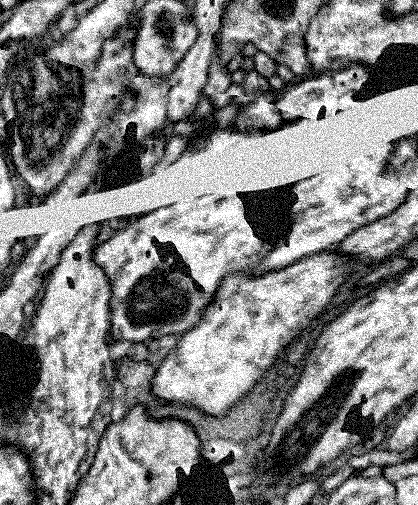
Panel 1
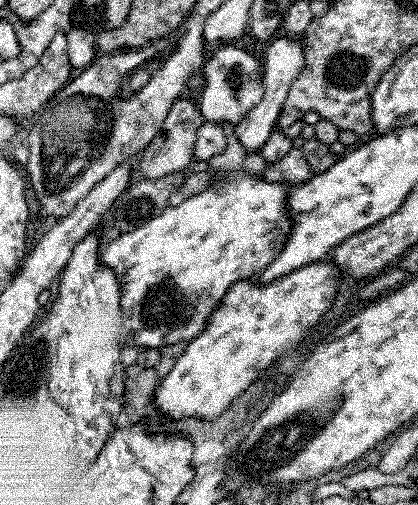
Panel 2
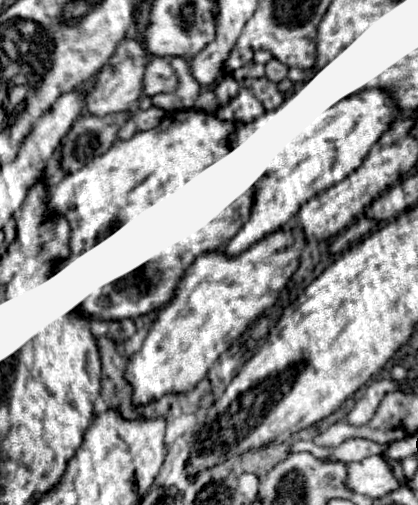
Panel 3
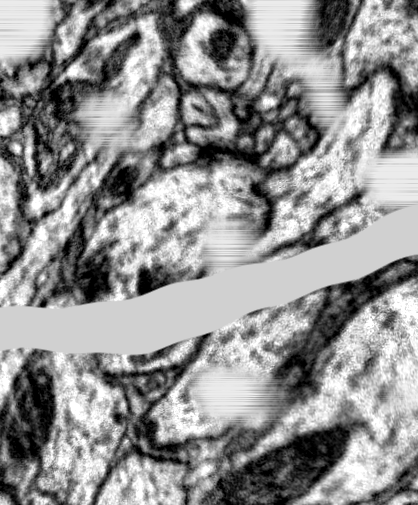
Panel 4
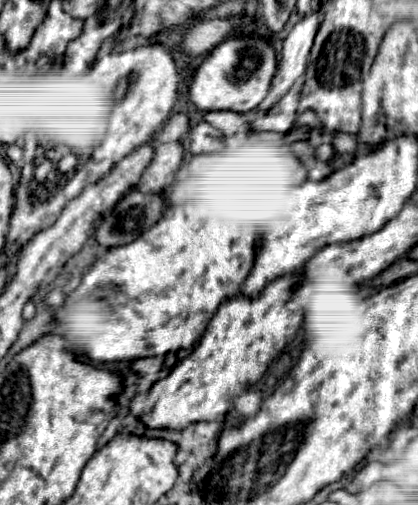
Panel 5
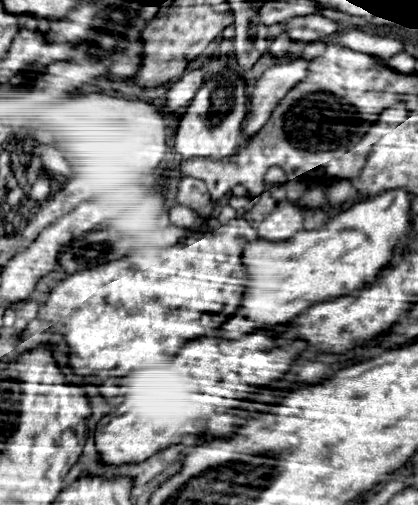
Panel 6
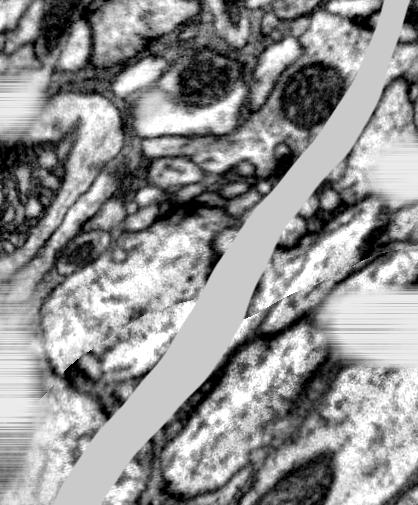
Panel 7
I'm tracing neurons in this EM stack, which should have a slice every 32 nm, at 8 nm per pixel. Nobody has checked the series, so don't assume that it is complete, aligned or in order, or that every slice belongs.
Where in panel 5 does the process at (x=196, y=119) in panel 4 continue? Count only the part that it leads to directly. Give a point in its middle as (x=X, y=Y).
(x=204, y=139)

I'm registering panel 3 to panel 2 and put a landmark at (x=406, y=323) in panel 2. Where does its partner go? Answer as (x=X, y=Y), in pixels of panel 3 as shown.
(x=371, y=274)

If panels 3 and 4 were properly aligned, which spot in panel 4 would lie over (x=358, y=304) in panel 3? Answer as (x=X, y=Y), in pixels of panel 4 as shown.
(x=402, y=344)

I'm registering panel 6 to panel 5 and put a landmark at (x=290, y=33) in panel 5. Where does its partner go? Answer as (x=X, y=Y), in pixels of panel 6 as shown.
(x=258, y=78)

